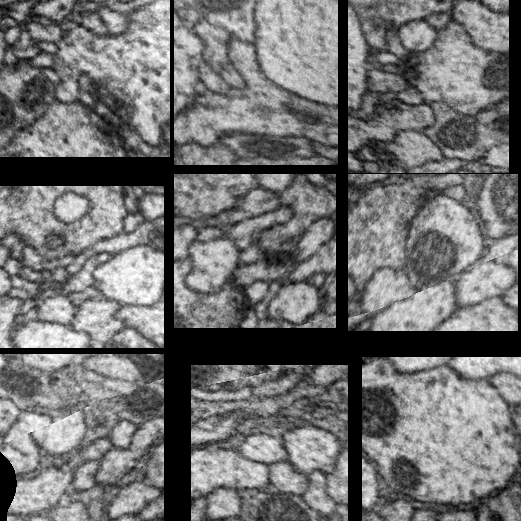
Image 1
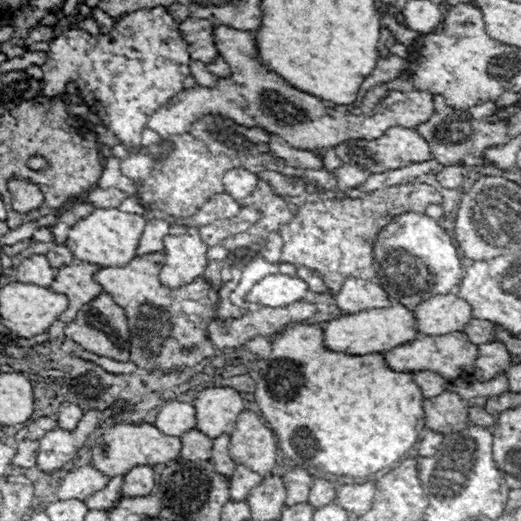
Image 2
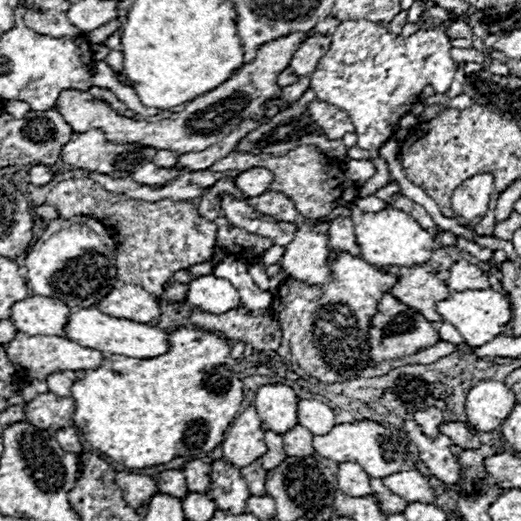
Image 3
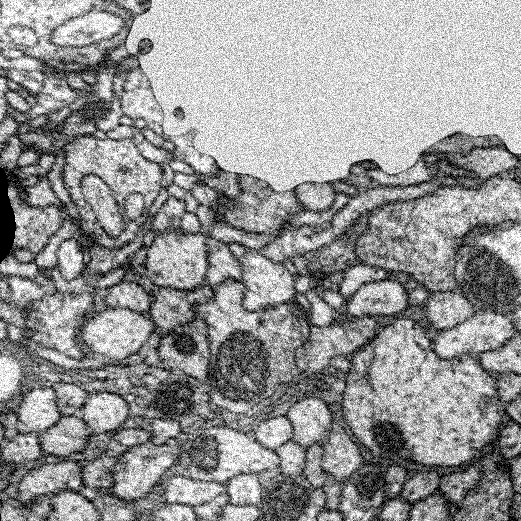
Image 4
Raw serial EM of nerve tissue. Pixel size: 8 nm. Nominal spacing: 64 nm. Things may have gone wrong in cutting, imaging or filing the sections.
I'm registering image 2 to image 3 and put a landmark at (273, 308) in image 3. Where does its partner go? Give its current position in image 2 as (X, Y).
(220, 306)

